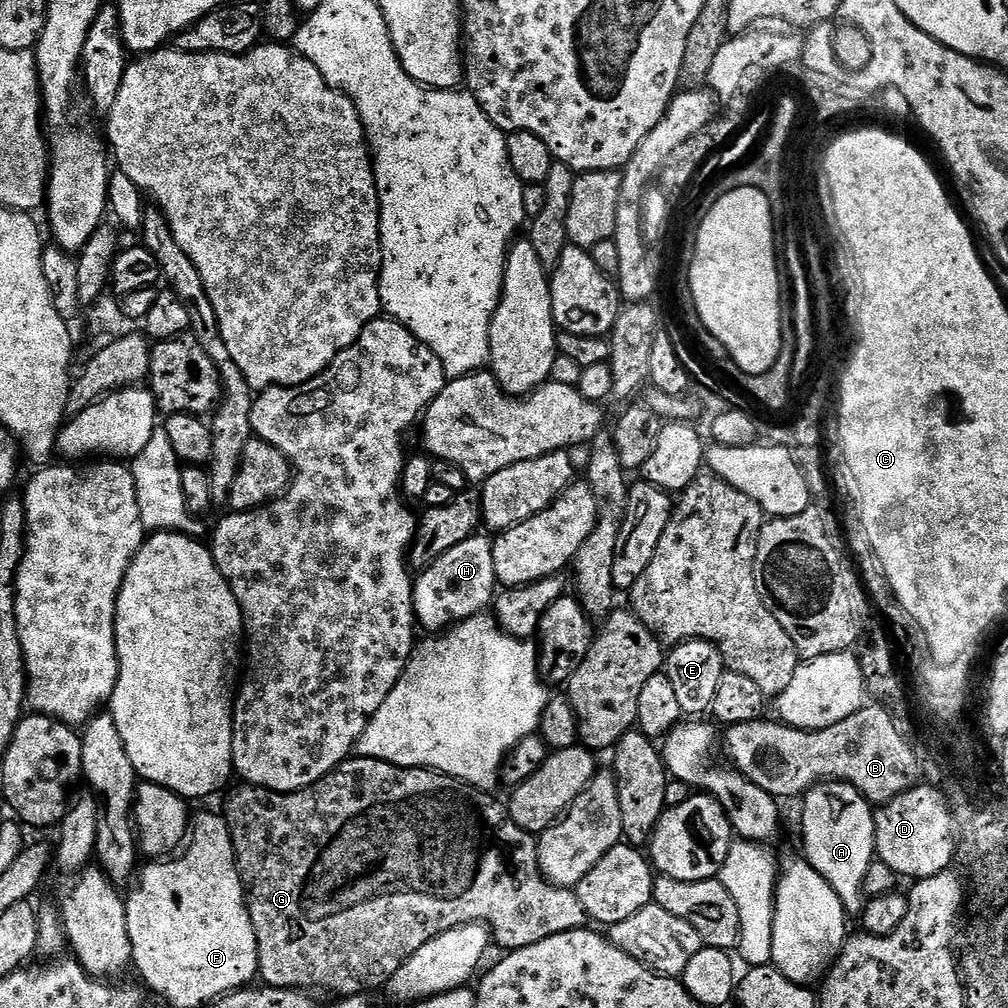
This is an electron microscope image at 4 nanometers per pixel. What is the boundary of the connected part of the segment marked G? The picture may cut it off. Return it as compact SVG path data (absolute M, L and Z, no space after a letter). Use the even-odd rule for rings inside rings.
M357 755L344 760L333 772L297 792L271 792L268 788L258 788L255 784L239 787L228 796L226 819L236 851L236 867L240 869L248 913L258 942L258 976L269 988L321 988L324 992L336 992L332 994L339 994L341 997L368 994L371 993L371 988L383 989L388 979L406 962L406 958L410 958L414 950L426 946L430 938L463 924L488 925L491 939L495 943L497 940L504 950L511 950L534 946L534 942L542 942L542 938L583 928L589 923L586 910L582 910L582 902L578 902L575 891L549 884L540 873L537 837L519 828L508 817L505 805L501 801L499 804L492 794L474 788L462 780L455 780L444 772L434 772L430 768L403 768L385 760Z

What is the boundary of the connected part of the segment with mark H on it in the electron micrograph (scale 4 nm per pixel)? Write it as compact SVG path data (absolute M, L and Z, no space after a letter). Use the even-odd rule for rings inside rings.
M473 534L466 541L446 550L446 554L439 556L415 577L412 585L415 623L419 627L421 624L428 634L440 634L463 620L481 615L493 603L497 592L492 540Z

